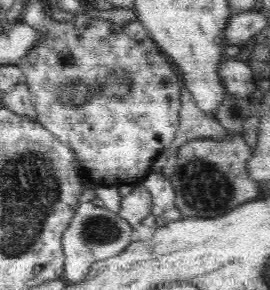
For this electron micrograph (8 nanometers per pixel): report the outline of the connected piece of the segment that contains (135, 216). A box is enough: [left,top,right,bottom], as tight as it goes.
[118,181,152,229]

